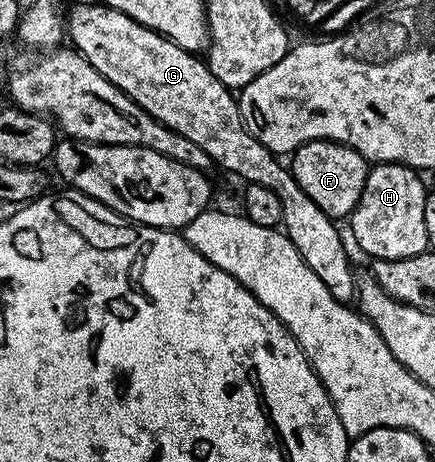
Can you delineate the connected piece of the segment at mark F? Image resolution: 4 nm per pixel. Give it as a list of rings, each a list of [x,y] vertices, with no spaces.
[[[307,142],[292,151],[290,169],[294,180],[326,212],[333,220],[347,219],[362,196],[363,184],[370,166],[366,159],[357,151],[343,146],[341,142]]]

